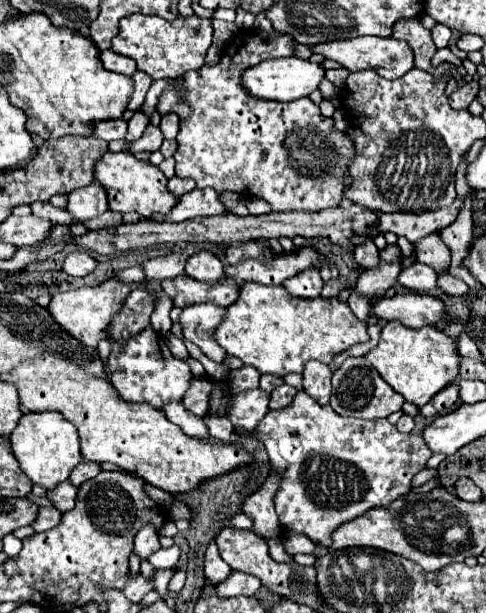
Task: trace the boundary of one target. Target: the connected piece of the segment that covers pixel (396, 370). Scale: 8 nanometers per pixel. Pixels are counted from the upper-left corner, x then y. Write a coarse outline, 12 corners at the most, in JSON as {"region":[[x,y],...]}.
{"region":[[386,322],[364,356],[408,402],[456,380],[454,342]]}

